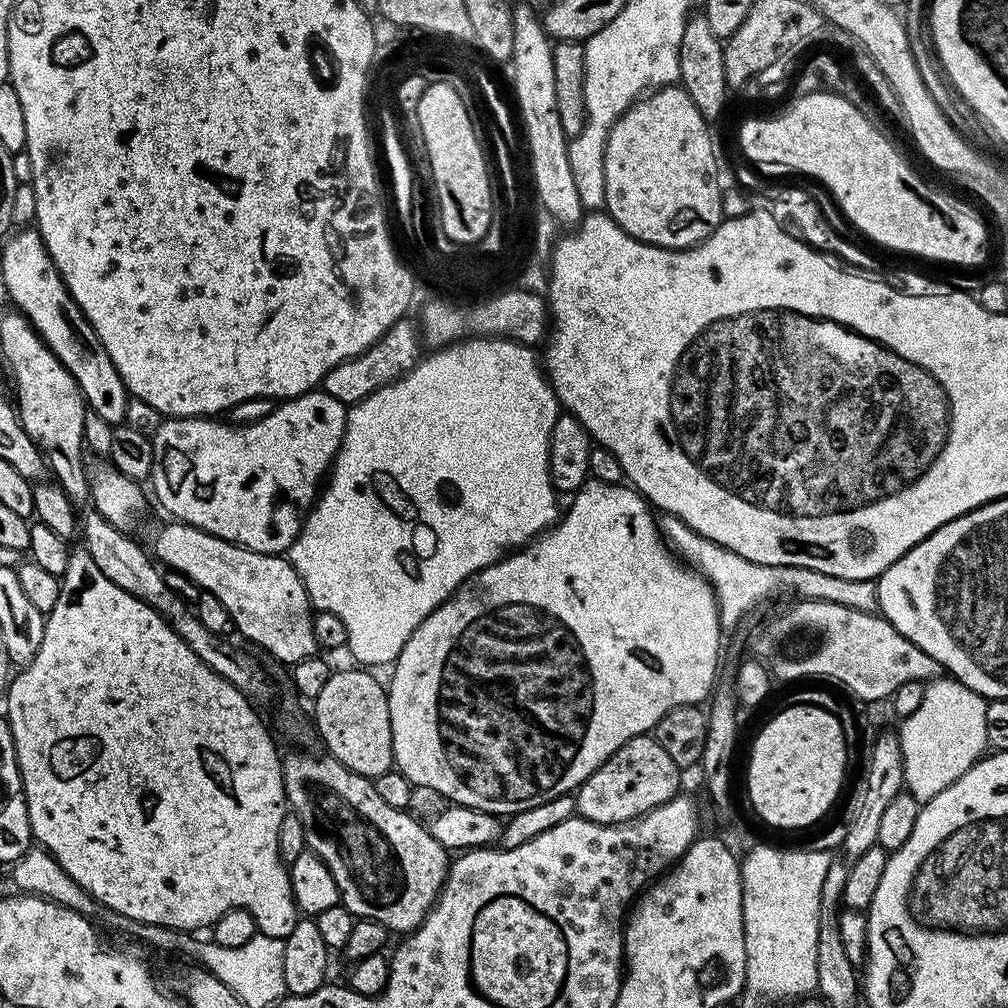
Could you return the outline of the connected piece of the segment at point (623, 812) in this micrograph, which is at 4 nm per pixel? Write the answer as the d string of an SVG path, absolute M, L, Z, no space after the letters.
M655 735L636 736L622 745L575 789L577 813L583 819L599 824L627 824L630 820L640 819L666 801L673 800L681 791L680 776L681 769L667 756L666 750L658 746Z

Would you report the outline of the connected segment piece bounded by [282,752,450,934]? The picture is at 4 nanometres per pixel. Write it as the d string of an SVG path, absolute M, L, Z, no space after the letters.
M292 752L289 756L285 755L282 760L282 778L284 779L284 794L286 804L293 813L296 813L305 828L305 842L307 851L312 852L318 858L322 858L322 862L328 864L330 874L334 874L334 882L338 882L338 890L340 891L340 904L351 912L356 918L365 920L376 920L382 926L386 926L389 933L407 934L415 930L422 921L428 917L428 911L432 909L436 899L440 896L440 892L444 888L444 884L448 880L448 869L450 867L450 852L440 845L438 838L434 838L431 831L427 827L424 828L411 815L411 811L389 806L386 802L382 802L382 797L378 794L375 783L369 777L358 774L354 770L350 770L344 764L339 764L330 754L324 756L315 756L312 752Z

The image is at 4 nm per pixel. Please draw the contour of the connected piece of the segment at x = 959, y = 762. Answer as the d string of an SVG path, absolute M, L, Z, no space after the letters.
M937 678L925 687L925 696L922 698L921 705L918 710L914 710L909 716L903 717L904 724L898 729L900 745L902 746L902 754L904 755L904 782L906 791L917 800L917 802L927 802L933 800L938 794L942 794L942 790L946 790L946 786L950 786L958 778L962 778L962 774L966 774L966 770L970 770L977 760L985 755L988 739L986 738L986 701L984 697L979 696L974 690L970 690L966 685L961 684L959 680L951 678Z

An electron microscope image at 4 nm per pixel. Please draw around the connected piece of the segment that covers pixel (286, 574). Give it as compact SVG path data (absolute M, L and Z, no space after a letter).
M168 522L165 528L160 528L156 532L156 552L154 548L154 556L157 561L165 569L173 572L181 572L186 574L186 578L190 578L199 586L201 592L209 592L214 594L214 598L218 598L218 602L222 602L222 606L226 606L226 610L230 610L230 618L236 623L236 632L239 635L244 635L246 639L252 644L257 644L260 648L265 648L270 655L276 660L281 660L285 666L291 666L298 663L300 660L305 660L308 656L317 655L318 645L316 643L316 635L312 629L312 618L314 615L314 609L308 599L308 591L304 588L304 583L298 578L298 574L294 570L294 566L287 560L283 555L280 554L269 554L266 552L252 552L249 548L241 548L239 544L230 541L223 540L217 536L211 536L208 532L203 532L201 528L195 528L189 524L182 524L179 522Z

